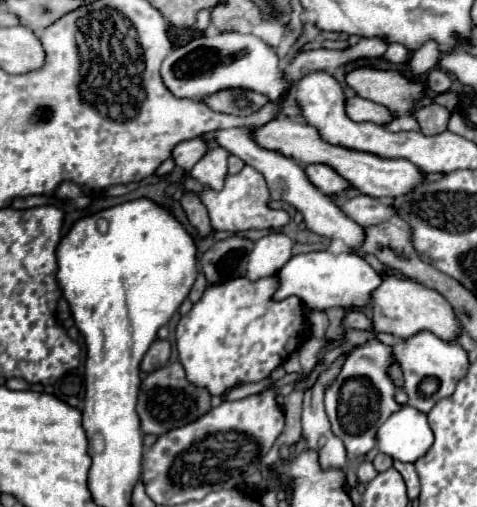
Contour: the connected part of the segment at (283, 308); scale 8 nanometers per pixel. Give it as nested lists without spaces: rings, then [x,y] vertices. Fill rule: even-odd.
[[[277,274],[259,278],[255,282],[247,276],[237,276],[223,284],[209,286],[201,300],[193,304],[191,312],[181,316],[177,324],[177,352],[191,384],[199,384],[199,388],[207,388],[213,396],[221,396],[225,390],[231,390],[239,384],[251,384],[269,378],[277,366],[281,366],[295,350],[301,348],[311,330],[305,318],[303,302],[297,296],[273,300],[275,288],[279,288]]]

